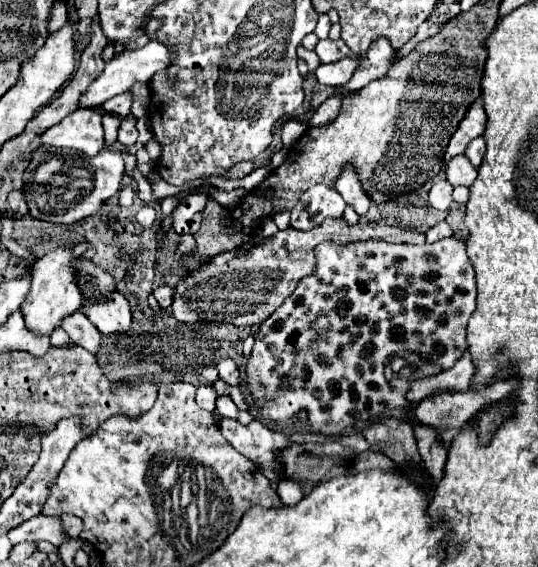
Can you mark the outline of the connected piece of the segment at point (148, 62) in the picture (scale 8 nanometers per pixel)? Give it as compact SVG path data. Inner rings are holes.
M155 38L155 40L149 40L149 44L147 44L145 48L133 50L133 52L125 50L125 52L121 52L119 56L115 56L111 62L105 64L105 70L103 70L101 76L87 88L87 92L83 94L83 98L79 100L79 104L81 104L81 108L99 108L99 106L101 106L103 102L107 102L109 98L127 92L135 82L149 82L149 80L153 78L153 74L171 68L171 62L173 62L173 48L167 46L165 42L159 42L157 38Z

